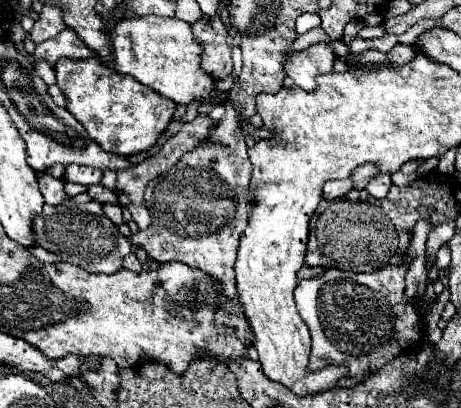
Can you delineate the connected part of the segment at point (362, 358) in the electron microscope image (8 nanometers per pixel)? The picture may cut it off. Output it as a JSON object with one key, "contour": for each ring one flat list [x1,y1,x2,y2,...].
{"contour":[[409,262,387,266,373,274,327,268,323,276,301,280,297,284,295,302,313,338,307,366,309,372,337,364,347,366,351,378,367,378,389,364,397,354,403,354,425,340,425,328,419,324,421,314,405,296,403,282,407,268]]}

